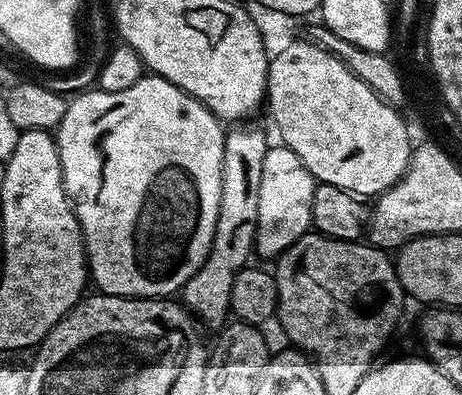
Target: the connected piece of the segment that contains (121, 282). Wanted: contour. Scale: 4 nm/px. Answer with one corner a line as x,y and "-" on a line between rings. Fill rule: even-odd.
159,76
139,78
130,88
122,92
106,92
99,88
85,89
68,102
66,116
54,131
58,156
62,164
64,191
72,203
72,211
80,225
84,238
84,253
91,281
97,282
99,289
106,294
117,294
120,298
164,298
172,293
183,291
194,272
202,268
214,240
214,228
218,220
218,204
222,200
222,152
224,151
225,127
216,115
211,114
194,96
178,88
170,80

